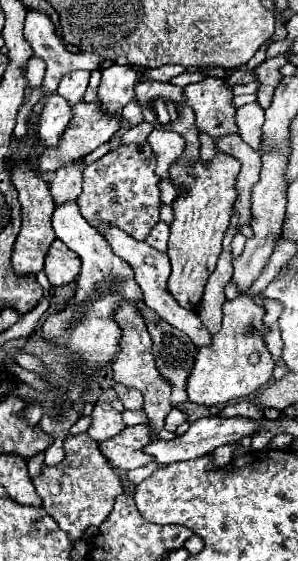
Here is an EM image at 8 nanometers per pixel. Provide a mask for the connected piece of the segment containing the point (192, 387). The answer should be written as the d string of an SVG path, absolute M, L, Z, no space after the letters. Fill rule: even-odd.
M240 295L234 301L224 303L222 329L212 337L212 345L198 351L194 367L186 381L188 401L204 407L224 405L232 399L248 397L260 391L272 377L274 361L262 341L266 325L262 323L264 309L258 307L252 297ZM252 353L260 355L260 361L252 365L248 359Z

